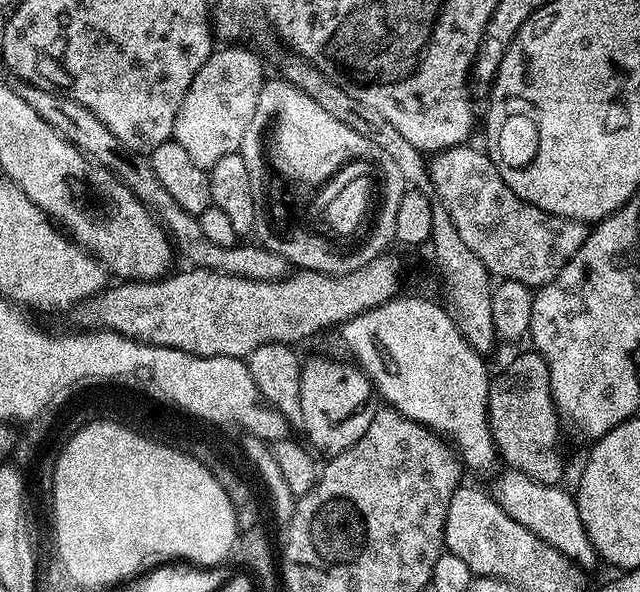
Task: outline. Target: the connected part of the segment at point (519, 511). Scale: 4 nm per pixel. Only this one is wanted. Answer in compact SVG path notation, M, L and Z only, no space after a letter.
M510 467L502 471L504 473L494 474L495 482L492 483L491 489L489 488L489 496L501 507L505 515L509 515L509 519L533 531L533 535L561 551L561 555L568 557L584 571L590 571L595 564L600 564L601 558L595 552L593 543L581 523L579 508L570 492L567 494L559 485L537 483L529 479L529 475L518 473Z

